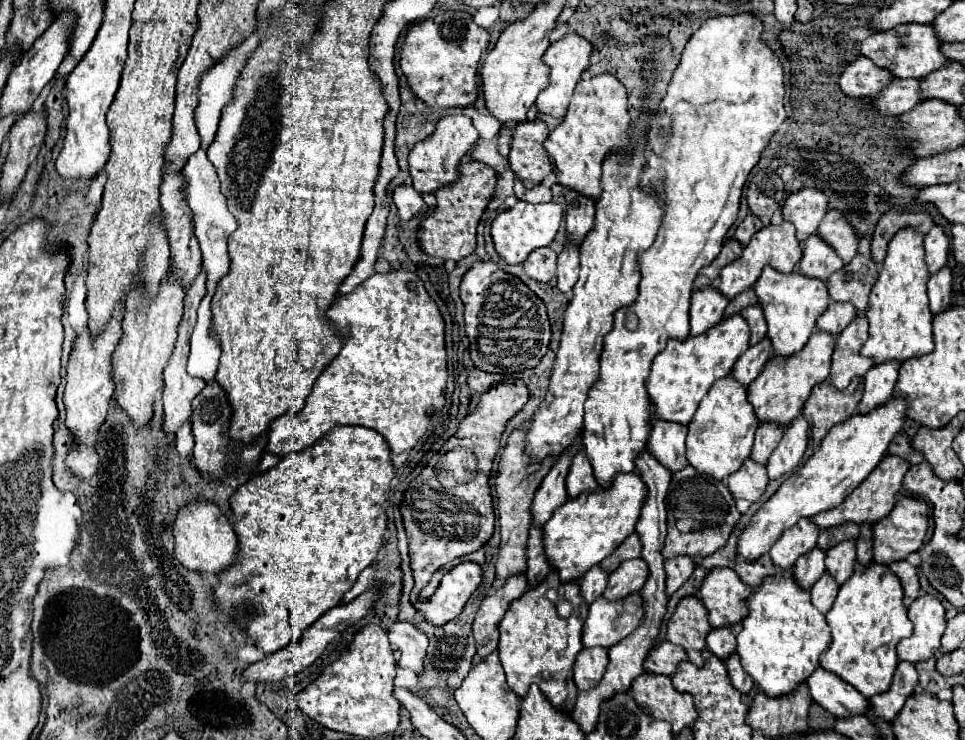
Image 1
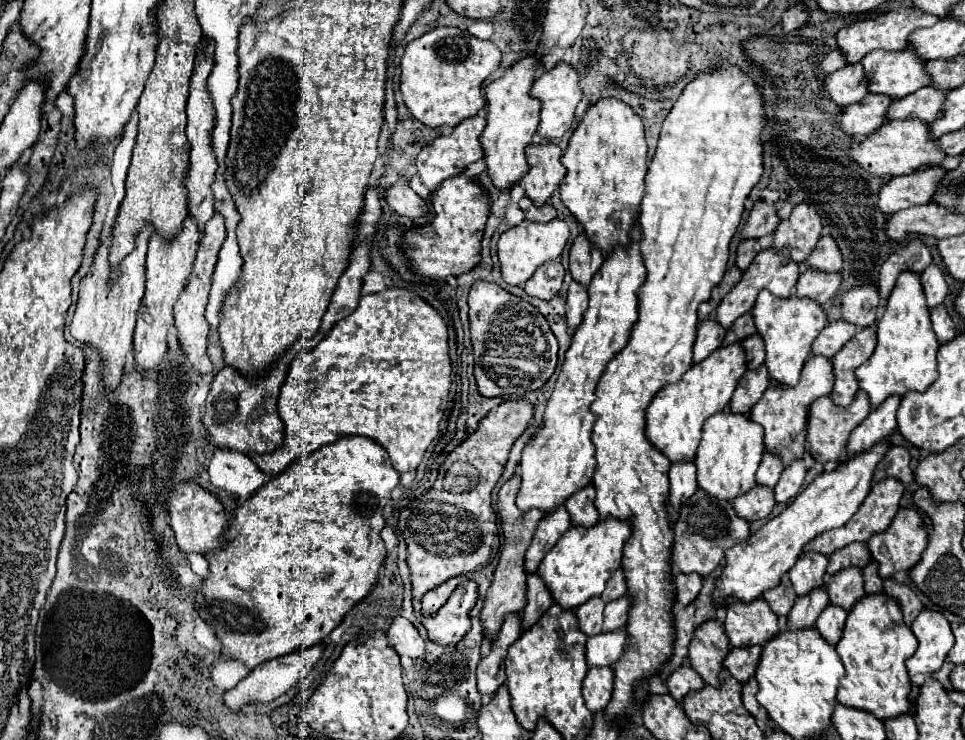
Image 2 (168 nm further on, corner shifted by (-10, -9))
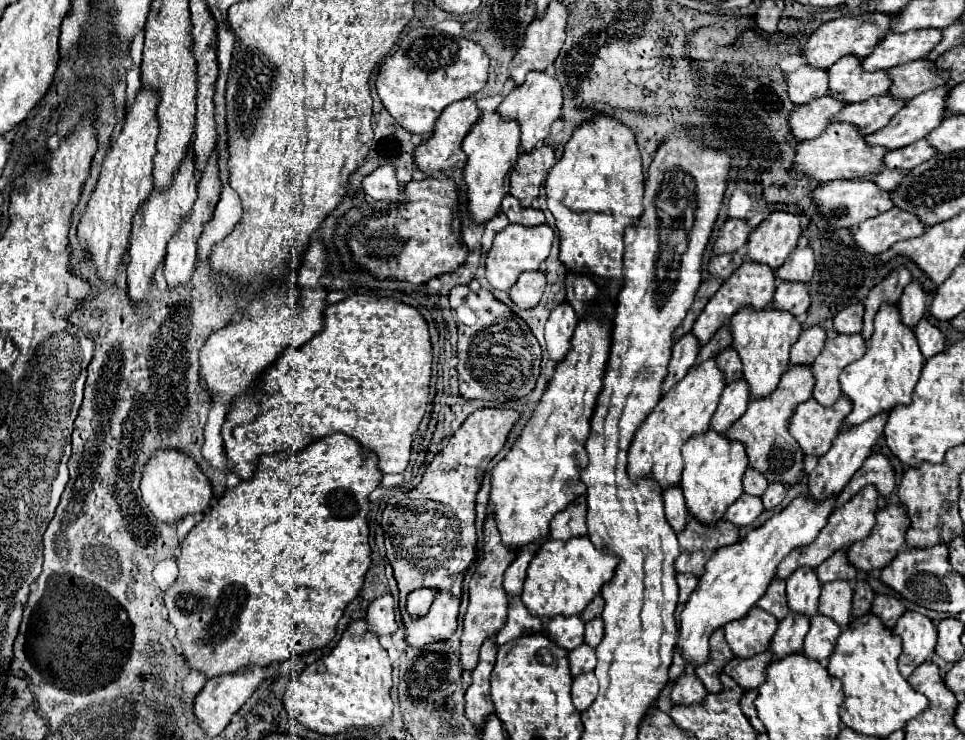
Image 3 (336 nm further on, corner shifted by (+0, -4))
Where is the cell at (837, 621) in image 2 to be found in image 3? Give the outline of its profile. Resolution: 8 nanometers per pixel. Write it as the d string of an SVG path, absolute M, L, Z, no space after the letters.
M821 614L811 618L811 630L805 636L805 648L803 654L807 658L813 658L817 662L827 662L829 654L833 652L833 646L837 642L837 634L841 634L841 628Z

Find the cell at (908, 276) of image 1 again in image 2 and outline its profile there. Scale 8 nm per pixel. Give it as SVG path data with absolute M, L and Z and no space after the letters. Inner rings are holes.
M935 263L921 273L921 283L919 273L905 271L899 275L877 323L877 347L871 359L855 371L859 387L869 395L873 407L895 393L903 395L907 391L925 391L937 379L939 341L935 339L935 331L931 331L929 307L939 305L947 297L949 285L945 281L945 273ZM923 291L927 301L923 299Z

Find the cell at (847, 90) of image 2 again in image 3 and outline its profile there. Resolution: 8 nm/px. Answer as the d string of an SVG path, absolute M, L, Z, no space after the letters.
M801 66L795 72L785 74L785 82L787 82L789 100L797 106L827 94L827 70Z

